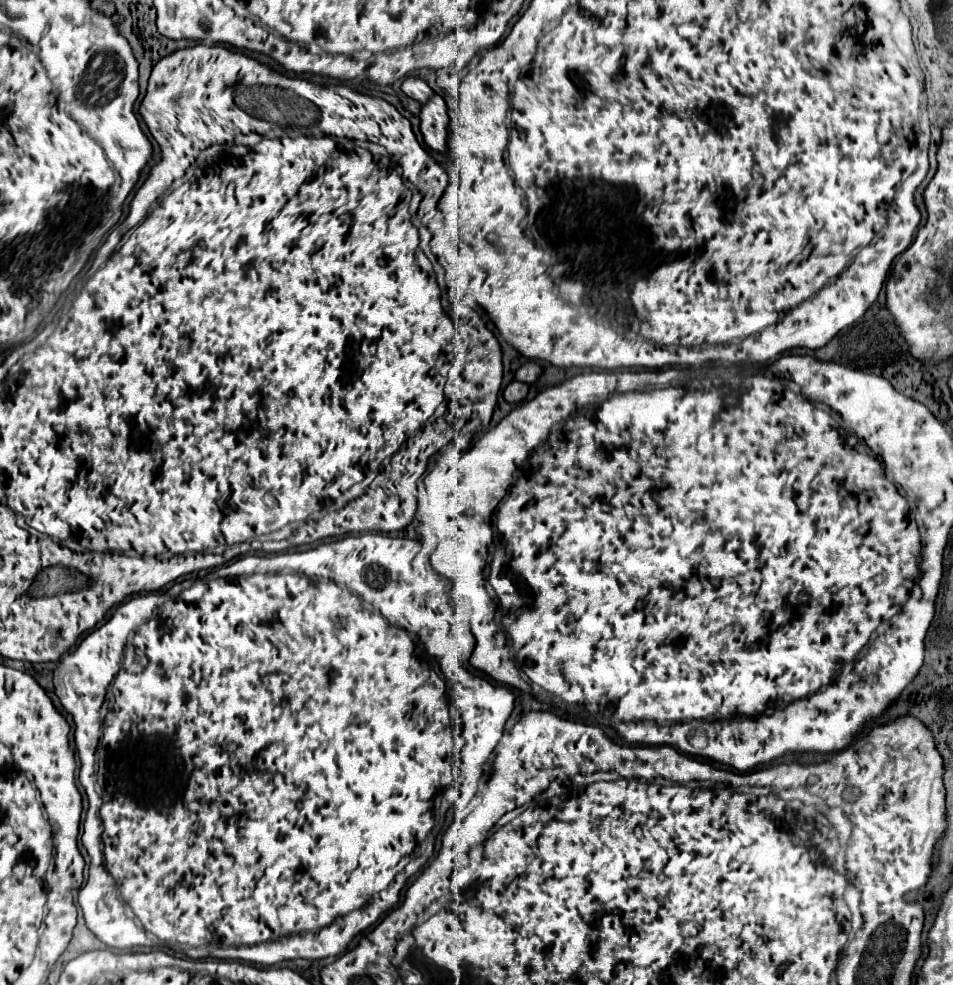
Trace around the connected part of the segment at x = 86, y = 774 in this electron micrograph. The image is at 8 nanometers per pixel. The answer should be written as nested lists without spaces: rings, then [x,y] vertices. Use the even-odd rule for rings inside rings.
[[[358,534],[358,536],[345,536],[345,537],[343,537],[343,538],[342,538],[342,539],[339,539],[339,540],[334,540],[334,541],[332,541],[332,542],[326,542],[326,544],[320,544],[320,546],[318,546],[318,548],[310,548],[310,550],[304,550],[304,552],[286,552],[286,554],[276,554],[276,556],[244,556],[244,558],[240,558],[240,560],[236,560],[236,562],[232,562],[232,564],[228,564],[228,566],[224,566],[224,568],[216,568],[216,570],[214,570],[214,572],[212,572],[212,578],[210,578],[210,580],[196,580],[196,582],[194,582],[194,584],[190,584],[190,586],[188,586],[188,588],[184,588],[184,590],[182,590],[182,592],[180,592],[180,594],[178,594],[178,596],[176,596],[176,594],[146,594],[146,596],[136,596],[136,598],[130,598],[130,600],[128,600],[128,602],[122,602],[122,604],[120,604],[120,606],[118,606],[118,608],[116,608],[116,612],[114,612],[114,614],[112,614],[112,618],[108,618],[108,620],[106,620],[106,622],[104,622],[104,624],[102,624],[102,626],[100,626],[100,628],[96,628],[96,630],[92,630],[92,632],[90,632],[90,634],[86,634],[86,636],[84,636],[84,640],[82,640],[82,642],[80,642],[80,644],[78,644],[78,646],[76,646],[76,648],[72,648],[72,650],[70,650],[70,652],[68,652],[68,656],[62,656],[62,660],[60,660],[60,662],[58,662],[58,668],[56,668],[56,670],[54,670],[54,688],[56,688],[56,696],[58,696],[58,698],[60,698],[60,704],[62,704],[62,706],[64,706],[64,710],[66,710],[66,712],[70,712],[70,714],[72,714],[72,718],[74,718],[74,724],[76,724],[76,750],[78,750],[78,756],[80,756],[80,764],[81,764],[81,766],[80,766],[80,784],[82,784],[82,786],[84,786],[84,790],[86,790],[86,794],[88,794],[88,800],[90,800],[90,810],[88,810],[88,814],[86,814],[86,820],[84,820],[84,834],[82,834],[82,844],[84,844],[84,846],[86,846],[86,850],[88,850],[88,854],[90,854],[90,858],[92,858],[92,860],[90,860],[90,876],[88,876],[88,882],[86,882],[86,884],[84,884],[84,886],[82,886],[82,888],[80,888],[80,892],[78,892],[78,904],[80,904],[80,908],[82,908],[82,912],[84,912],[84,920],[86,920],[86,924],[88,924],[88,928],[90,928],[90,930],[92,930],[92,932],[94,932],[94,934],[96,934],[96,936],[98,936],[98,940],[102,940],[102,942],[104,942],[104,944],[108,944],[108,946],[112,946],[112,948],[120,948],[120,950],[130,950],[130,948],[136,948],[136,946],[144,946],[144,930],[148,930],[148,932],[152,932],[152,934],[154,934],[154,936],[156,936],[156,938],[160,938],[160,940],[176,940],[176,942],[180,942],[180,944],[186,944],[186,946],[192,946],[192,948],[195,948],[195,949],[191,949],[191,950],[190,950],[190,951],[189,951],[189,953],[188,953],[188,954],[187,954],[187,956],[188,956],[188,957],[189,957],[189,958],[191,958],[191,959],[202,959],[202,958],[204,958],[204,957],[208,957],[208,951],[207,951],[207,950],[206,950],[206,949],[203,949],[203,948],[202,948],[202,946],[204,946],[204,948],[210,948],[210,954],[212,954],[212,956],[214,956],[214,958],[230,958],[230,960],[246,960],[246,962],[256,962],[256,964],[264,964],[264,966],[270,966],[270,964],[276,964],[276,962],[280,962],[280,960],[292,960],[292,958],[308,958],[308,960],[320,960],[320,958],[326,958],[326,956],[336,956],[336,954],[342,954],[342,952],[344,952],[344,950],[346,950],[346,946],[348,946],[348,944],[350,944],[350,942],[352,942],[352,938],[354,938],[354,936],[358,936],[358,934],[360,934],[360,932],[362,932],[362,930],[366,930],[366,928],[368,928],[368,926],[372,926],[372,924],[374,924],[374,922],[376,922],[376,920],[378,920],[378,918],[381,918],[381,917],[382,917],[382,916],[383,916],[383,915],[384,915],[384,914],[386,914],[386,913],[387,913],[387,912],[388,912],[388,910],[391,910],[391,909],[392,909],[392,908],[394,908],[394,907],[396,907],[396,906],[397,906],[397,905],[398,905],[398,903],[399,903],[399,895],[400,895],[400,891],[401,891],[401,890],[402,890],[402,888],[403,888],[403,885],[402,885],[402,884],[406,884],[406,882],[407,882],[407,880],[408,880],[408,879],[409,879],[409,878],[410,878],[410,877],[411,877],[411,876],[413,876],[413,875],[414,875],[414,874],[416,874],[416,873],[417,873],[417,872],[418,872],[418,871],[420,871],[420,870],[421,870],[421,869],[423,869],[423,867],[424,867],[424,865],[425,865],[425,864],[426,864],[426,863],[427,863],[427,862],[428,862],[428,860],[429,860],[429,859],[430,859],[430,858],[431,858],[431,856],[432,856],[432,855],[433,855],[433,852],[434,852],[434,845],[435,845],[435,840],[436,840],[436,837],[437,837],[437,835],[438,835],[438,833],[439,833],[439,832],[440,832],[440,830],[441,830],[441,828],[442,828],[442,825],[443,825],[443,823],[436,823],[436,825],[435,825],[435,827],[434,827],[434,829],[433,829],[433,830],[432,830],[432,826],[434,826],[434,818],[432,818],[432,798],[434,798],[434,796],[436,796],[436,794],[438,794],[438,790],[440,790],[440,787],[441,787],[441,788],[445,788],[445,787],[447,787],[447,786],[449,786],[449,785],[451,785],[451,784],[452,784],[452,783],[453,783],[453,778],[452,778],[452,774],[451,774],[451,764],[452,764],[452,760],[454,760],[454,754],[452,754],[452,748],[454,748],[454,742],[452,742],[452,730],[453,730],[453,733],[454,733],[454,730],[455,730],[455,731],[457,731],[457,733],[458,733],[458,731],[460,731],[460,729],[459,729],[459,727],[461,727],[461,728],[462,728],[462,736],[463,736],[463,737],[464,737],[464,738],[466,738],[466,744],[464,744],[464,750],[462,750],[462,752],[461,752],[461,758],[460,758],[460,764],[462,764],[462,770],[464,770],[464,778],[462,778],[462,784],[460,784],[460,790],[462,790],[462,794],[464,794],[464,792],[466,792],[466,790],[468,790],[468,800],[472,800],[472,796],[474,796],[474,794],[476,794],[476,790],[478,790],[478,780],[480,780],[480,776],[482,776],[482,770],[484,770],[484,762],[486,762],[486,760],[488,760],[488,756],[490,756],[490,754],[492,754],[492,752],[494,752],[494,748],[496,748],[496,744],[498,744],[498,742],[500,742],[500,738],[502,738],[502,734],[504,734],[504,724],[506,724],[506,720],[508,720],[508,716],[510,716],[510,712],[512,712],[512,702],[514,702],[514,694],[512,694],[512,692],[510,692],[510,689],[508,689],[508,688],[506,688],[506,686],[503,686],[503,685],[497,685],[497,686],[496,686],[496,685],[495,685],[495,684],[492,684],[492,682],[488,682],[488,680],[486,680],[486,678],[483,678],[483,677],[480,677],[480,676],[477,676],[477,675],[476,675],[476,674],[474,674],[474,672],[470,672],[470,670],[468,670],[468,668],[466,668],[466,666],[464,666],[464,664],[462,664],[462,662],[460,662],[460,658],[458,658],[458,656],[470,656],[470,654],[468,654],[468,652],[470,652],[470,646],[472,646],[472,644],[474,644],[474,636],[472,636],[472,632],[470,632],[470,621],[469,621],[469,616],[468,616],[468,614],[467,614],[467,613],[465,613],[465,612],[461,612],[461,611],[459,611],[459,610],[466,610],[466,609],[465,609],[465,608],[464,608],[464,607],[463,607],[463,606],[457,606],[457,605],[456,605],[456,604],[455,604],[455,603],[454,603],[454,602],[455,602],[455,600],[450,600],[450,593],[451,593],[451,588],[452,588],[452,586],[453,586],[453,584],[454,584],[454,583],[455,583],[455,582],[456,582],[456,584],[458,584],[458,580],[448,580],[448,578],[446,578],[446,576],[440,576],[440,574],[438,574],[438,572],[434,572],[434,570],[432,570],[432,573],[429,573],[429,574],[428,574],[428,573],[426,573],[426,568],[422,568],[422,569],[421,569],[421,568],[419,568],[419,559],[418,559],[418,557],[417,557],[417,559],[416,559],[416,561],[417,561],[417,562],[416,562],[416,564],[412,564],[412,560],[414,560],[414,556],[416,556],[416,554],[418,554],[418,552],[420,552],[420,548],[422,548],[422,546],[420,546],[420,542],[418,542],[418,540],[408,540],[408,538],[390,538],[390,536],[382,536],[382,534]],[[404,629],[405,629],[405,630],[406,630],[406,631],[408,631],[408,632],[409,632],[409,633],[410,633],[410,634],[418,634],[418,638],[420,638],[420,642],[422,642],[422,644],[424,644],[424,646],[426,646],[426,652],[428,652],[428,654],[430,654],[430,656],[434,656],[434,658],[436,658],[436,660],[438,660],[438,664],[440,664],[440,668],[442,668],[442,672],[444,672],[444,674],[446,674],[446,683],[447,683],[447,685],[448,685],[448,687],[450,687],[450,688],[448,688],[448,690],[447,690],[447,695],[448,695],[448,696],[446,696],[446,684],[444,684],[444,680],[442,680],[442,678],[440,678],[440,676],[438,676],[438,670],[436,670],[436,662],[434,662],[434,658],[430,658],[430,656],[428,656],[428,654],[426,654],[426,652],[424,652],[424,650],[422,650],[422,648],[420,648],[420,646],[418,646],[418,644],[416,644],[416,642],[414,642],[414,640],[412,640],[412,638],[410,638],[410,634],[408,634],[408,632],[404,632]],[[104,690],[108,690],[108,712],[106,712],[106,718],[104,718],[104,720],[102,720],[102,718],[100,718],[100,706],[102,706],[102,702],[104,702]],[[448,697],[449,697],[449,700],[450,700],[450,703],[451,703],[451,704],[452,704],[452,705],[453,705],[453,706],[454,706],[454,707],[455,707],[455,709],[456,709],[456,714],[459,714],[459,715],[451,715],[451,720],[450,720],[450,716],[448,716]]]

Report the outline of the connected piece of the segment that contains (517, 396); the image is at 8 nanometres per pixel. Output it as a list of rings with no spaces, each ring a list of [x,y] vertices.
[[[516,380],[510,382],[504,390],[504,400],[508,404],[520,404],[526,400],[526,396],[528,396],[528,386],[522,382],[516,382]]]

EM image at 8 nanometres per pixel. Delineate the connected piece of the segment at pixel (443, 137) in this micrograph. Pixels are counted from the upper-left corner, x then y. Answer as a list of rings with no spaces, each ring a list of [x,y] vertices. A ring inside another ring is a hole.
[[[434,94],[428,104],[422,106],[420,112],[420,132],[424,136],[424,144],[436,152],[446,152],[448,148],[448,108],[442,96]]]

